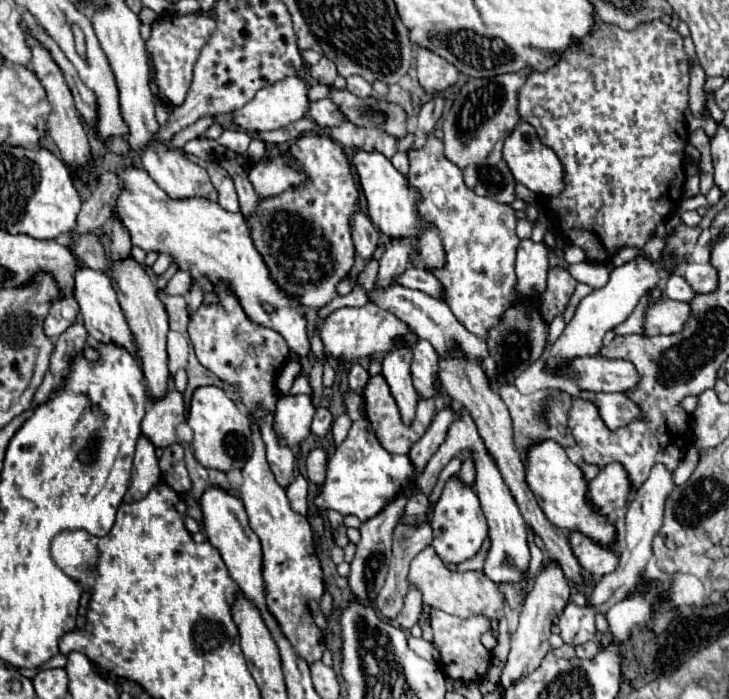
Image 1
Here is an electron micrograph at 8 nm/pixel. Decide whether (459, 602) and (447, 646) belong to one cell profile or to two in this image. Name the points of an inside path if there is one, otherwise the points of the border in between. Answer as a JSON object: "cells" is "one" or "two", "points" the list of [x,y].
{"cells":"two","points":[[432,608],[459,616],[460,618],[469,618],[476,614],[483,614],[491,621]]}

